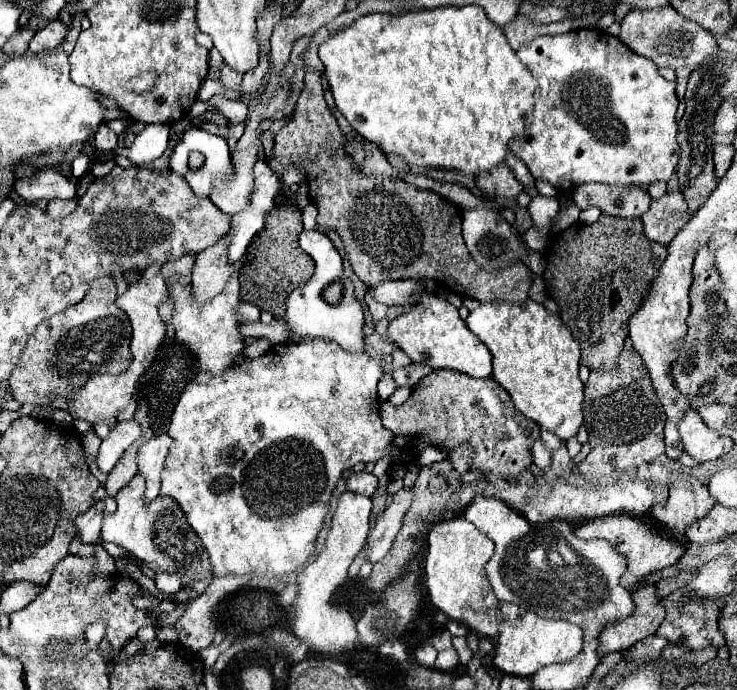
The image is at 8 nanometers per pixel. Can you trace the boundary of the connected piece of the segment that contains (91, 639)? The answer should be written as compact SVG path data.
M94 622L86 628L86 640L88 640L88 650L96 648L100 640L104 638L104 622Z

